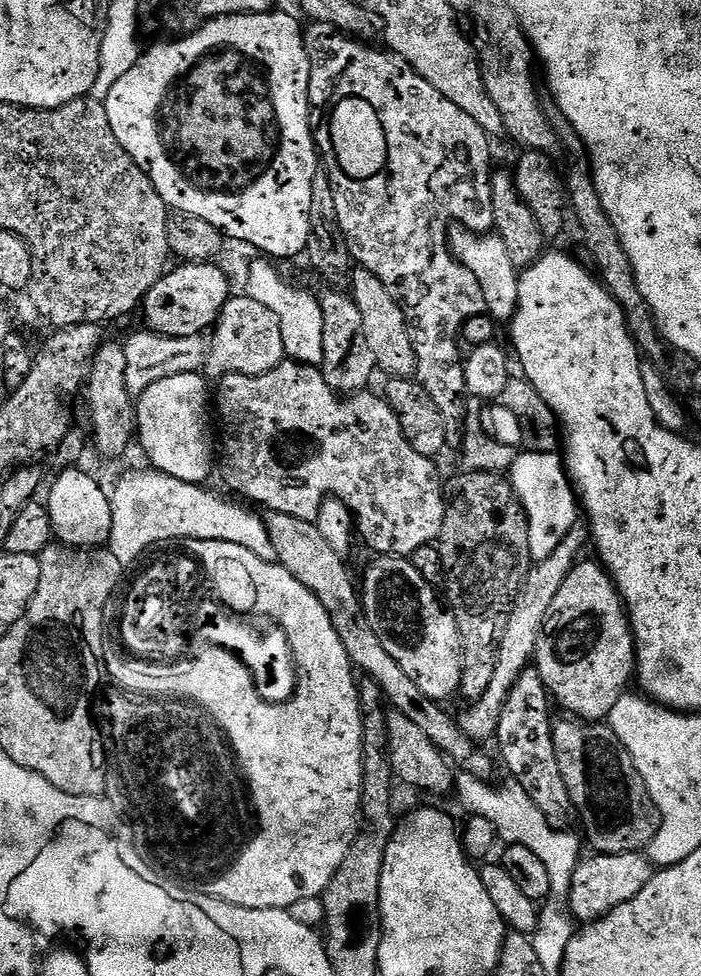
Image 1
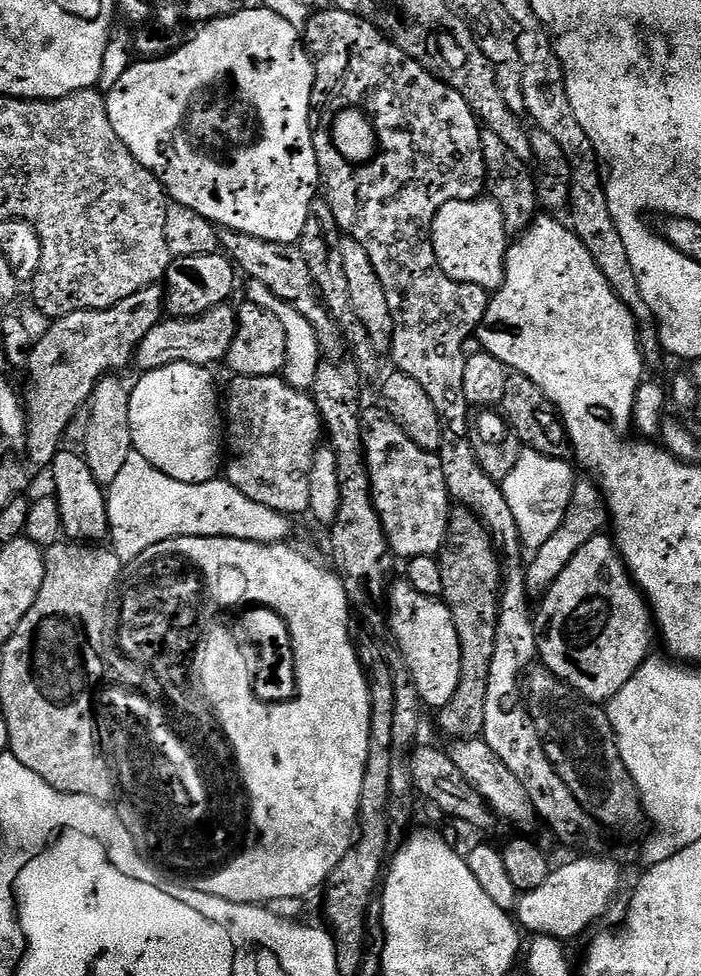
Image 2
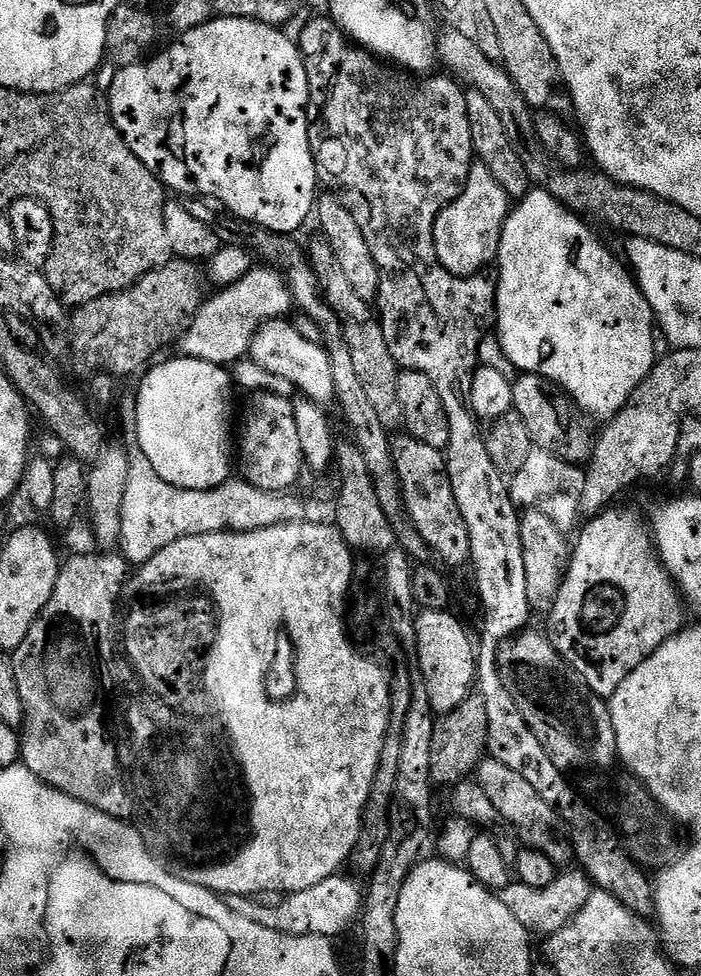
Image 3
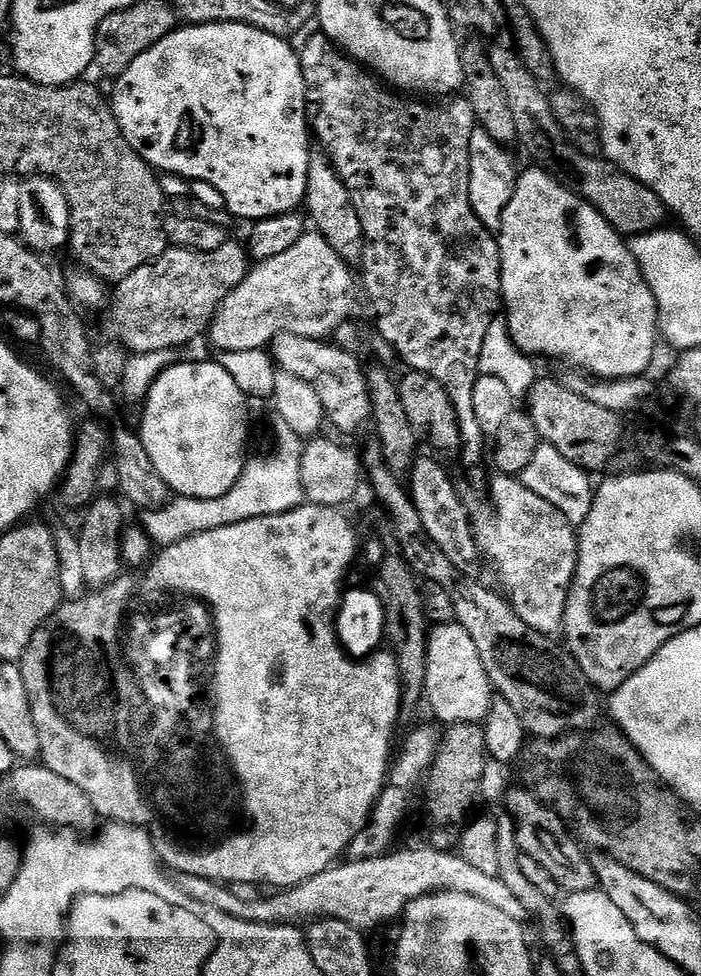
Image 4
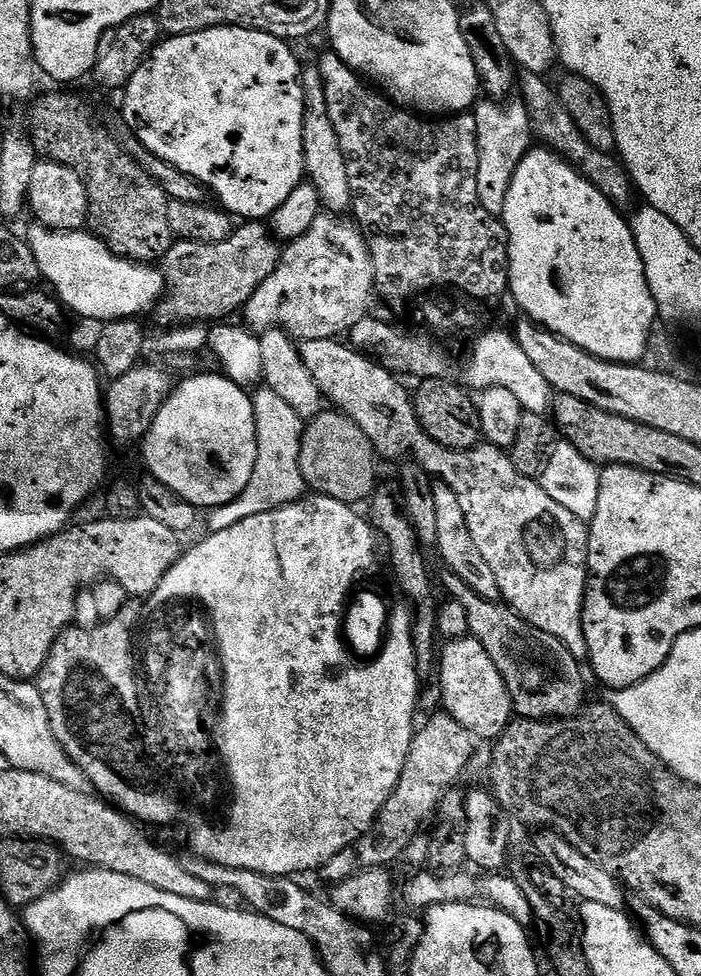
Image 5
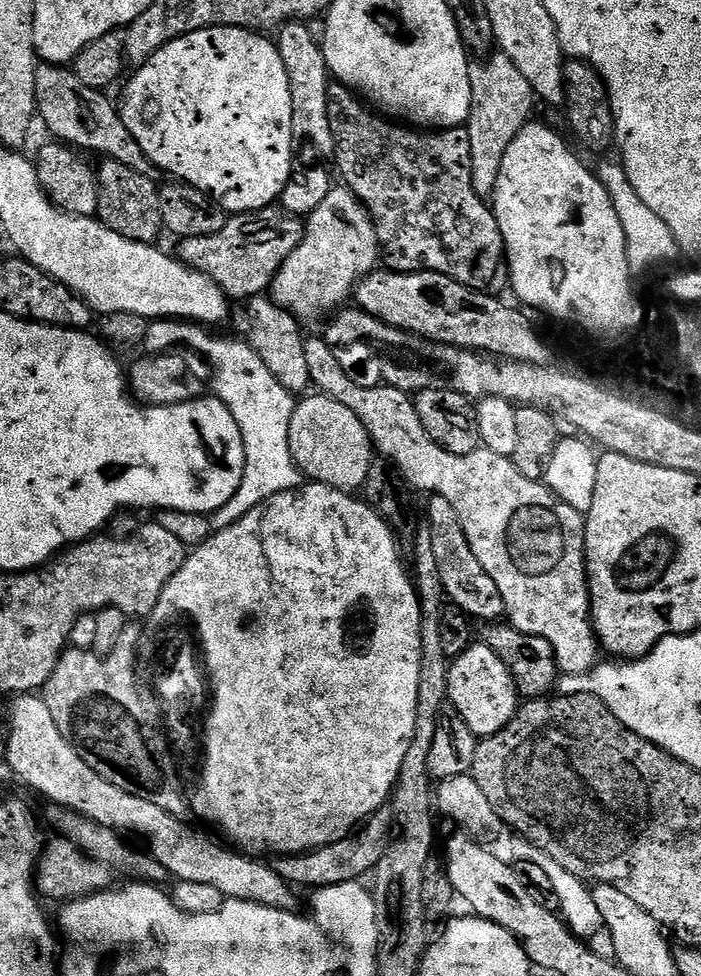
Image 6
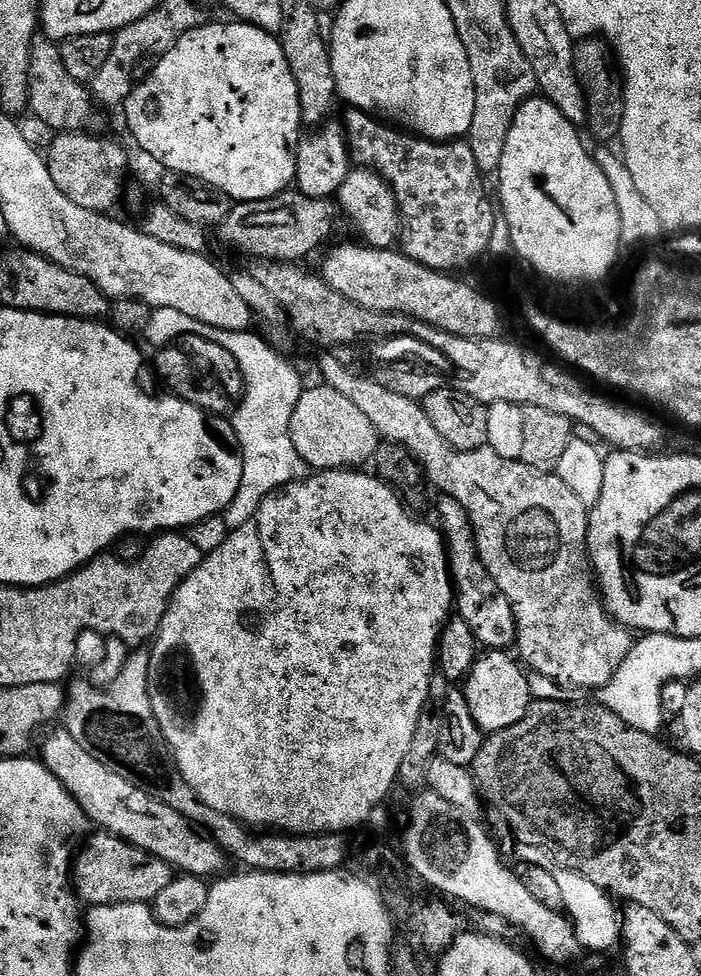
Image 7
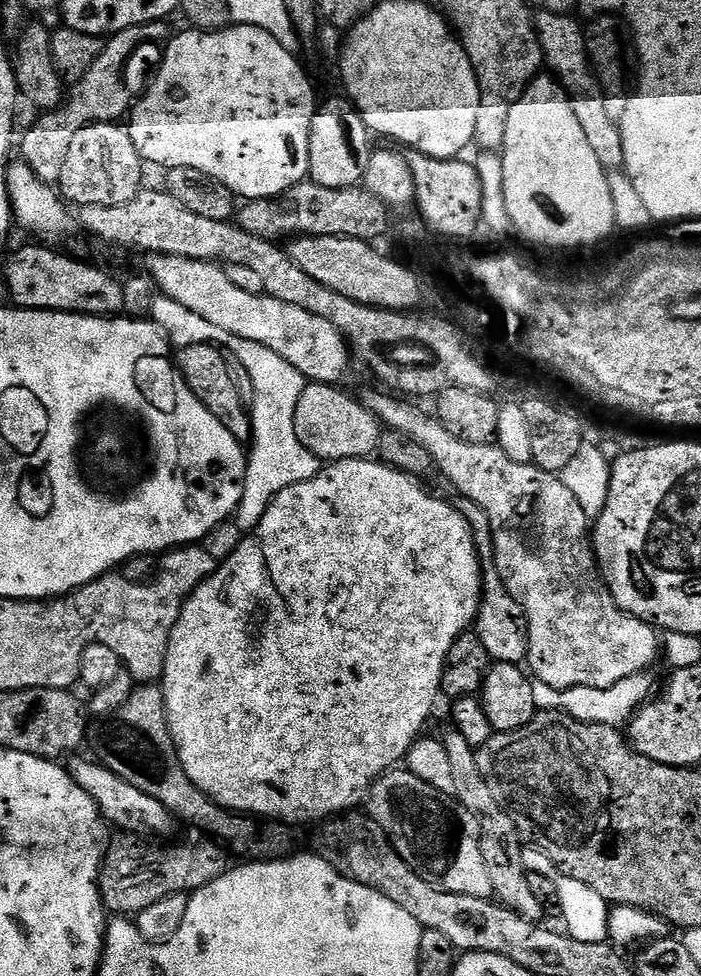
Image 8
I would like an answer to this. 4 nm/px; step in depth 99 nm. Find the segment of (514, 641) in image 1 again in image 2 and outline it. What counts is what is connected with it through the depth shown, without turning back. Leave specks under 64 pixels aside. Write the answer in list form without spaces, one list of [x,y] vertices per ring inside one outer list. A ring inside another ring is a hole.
[[[577,479],[572,485],[572,501],[566,510],[566,518],[562,522],[562,526],[558,530],[554,530],[554,534],[541,548],[535,549],[536,561],[532,565],[530,563],[527,565],[525,582],[528,592],[533,597],[543,597],[544,593],[552,587],[553,582],[566,570],[566,566],[570,566],[570,560],[574,558],[574,554],[578,554],[578,550],[582,550],[582,546],[586,546],[586,542],[590,542],[590,538],[601,535],[609,527],[608,506],[599,484],[595,479],[584,479],[588,480]]]

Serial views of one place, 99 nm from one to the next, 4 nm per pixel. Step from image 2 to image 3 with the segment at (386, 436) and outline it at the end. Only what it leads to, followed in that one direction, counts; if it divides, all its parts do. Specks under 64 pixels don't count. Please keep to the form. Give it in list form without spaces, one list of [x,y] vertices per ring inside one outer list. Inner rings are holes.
[[[407,434],[401,436],[401,440],[396,440],[394,444],[394,459],[396,472],[400,475],[404,509],[408,511],[412,525],[416,527],[418,534],[422,534],[429,553],[441,560],[441,565],[449,564],[452,568],[467,565],[472,558],[470,534],[467,533],[462,514],[455,504],[445,453],[434,446],[426,446],[426,442],[418,442]]]

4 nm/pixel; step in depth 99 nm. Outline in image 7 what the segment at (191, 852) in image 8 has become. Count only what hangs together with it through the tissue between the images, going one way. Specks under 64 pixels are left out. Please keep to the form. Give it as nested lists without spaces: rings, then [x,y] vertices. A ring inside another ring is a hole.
[[[96,830],[79,845],[74,857],[74,891],[77,900],[88,906],[97,904],[151,905],[174,879],[174,869],[162,858],[138,846]]]

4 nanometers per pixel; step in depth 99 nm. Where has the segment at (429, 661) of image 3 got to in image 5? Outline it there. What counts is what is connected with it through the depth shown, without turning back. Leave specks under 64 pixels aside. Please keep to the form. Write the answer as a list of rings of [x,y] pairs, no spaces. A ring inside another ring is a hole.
[[[470,634],[460,640],[449,640],[439,649],[438,672],[440,668],[440,696],[444,699],[443,711],[452,715],[461,726],[472,733],[473,737],[489,736],[495,738],[504,731],[504,727],[513,719],[512,699],[498,674],[497,667],[490,662],[490,656],[480,642]]]

